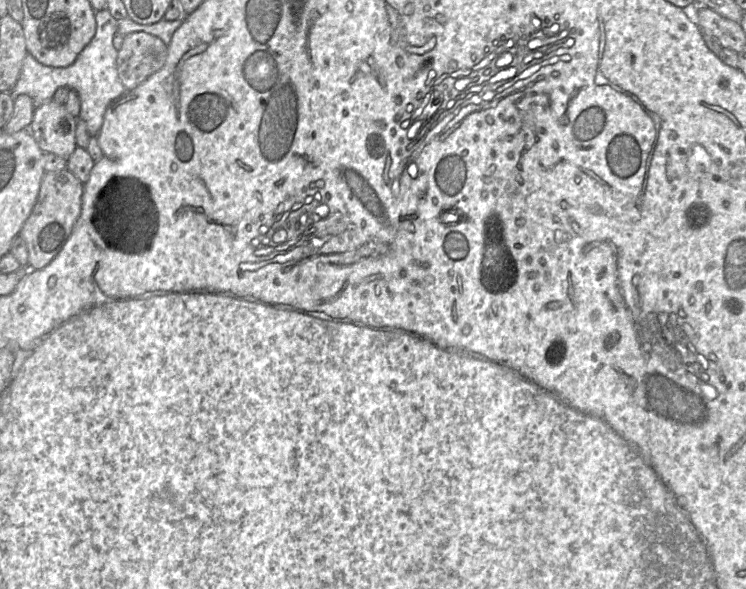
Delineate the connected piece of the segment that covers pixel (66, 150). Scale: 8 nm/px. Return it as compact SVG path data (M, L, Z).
M53 100L35 109L29 126L40 149L68 159L76 149L77 118Z

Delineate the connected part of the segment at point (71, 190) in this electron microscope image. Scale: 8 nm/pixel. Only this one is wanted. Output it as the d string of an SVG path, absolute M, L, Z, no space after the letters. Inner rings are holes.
M67 168L44 173L37 201L18 234L27 245L31 269L46 267L65 245L81 213L83 187L84 184Z

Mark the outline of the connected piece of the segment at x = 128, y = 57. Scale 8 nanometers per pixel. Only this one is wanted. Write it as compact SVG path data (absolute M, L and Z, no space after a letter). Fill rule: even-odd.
M143 31L125 35L117 56L117 71L120 81L127 90L136 88L164 66L167 55L168 45L157 36Z

